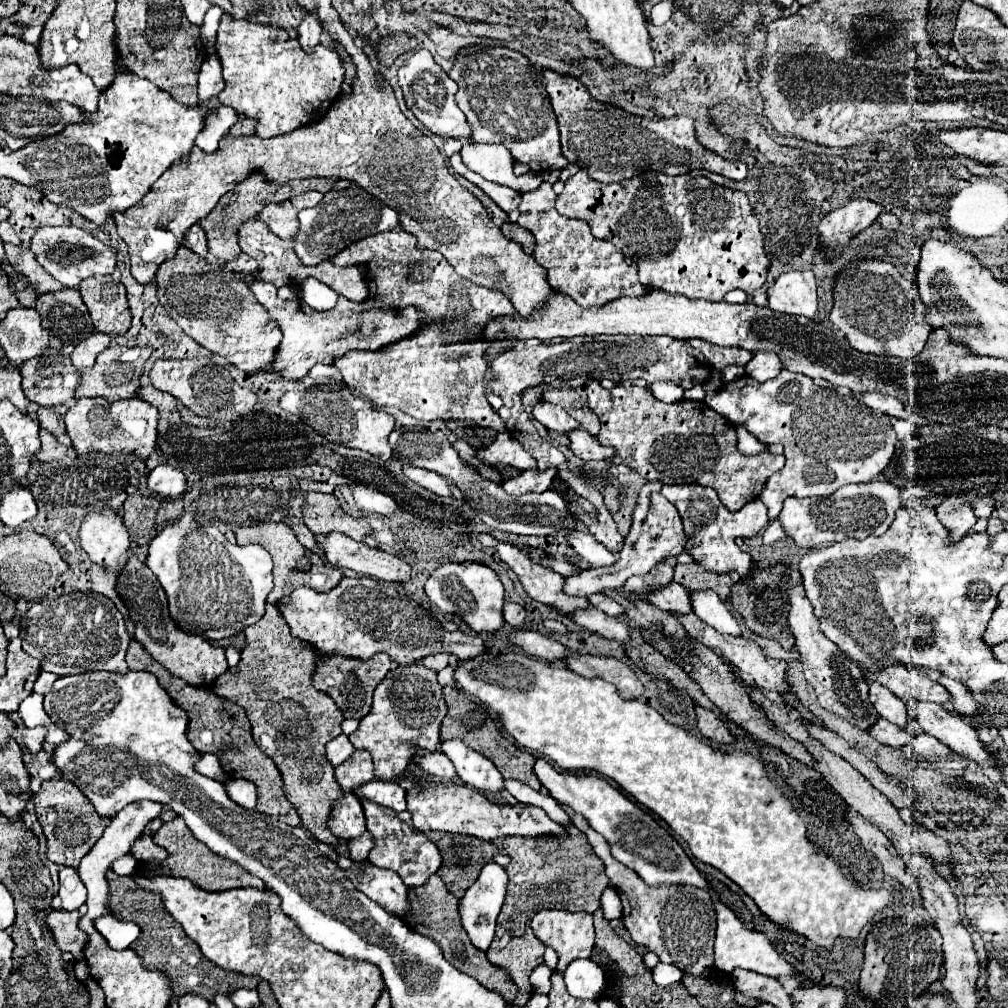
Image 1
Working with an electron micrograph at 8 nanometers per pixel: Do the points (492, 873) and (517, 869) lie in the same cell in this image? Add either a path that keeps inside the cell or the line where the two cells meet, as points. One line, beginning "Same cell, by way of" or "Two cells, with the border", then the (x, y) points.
Two cells, with the border (486, 951), (489, 950), (491, 944), (494, 942), (496, 936), (496, 923), (498, 922), (498, 917), (501, 913), (506, 898), (509, 877), (505, 868)

